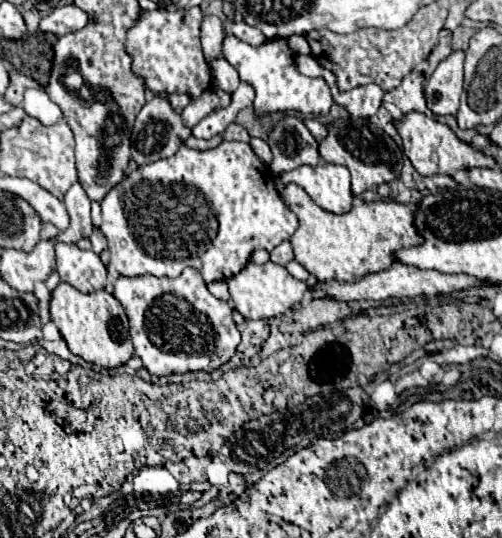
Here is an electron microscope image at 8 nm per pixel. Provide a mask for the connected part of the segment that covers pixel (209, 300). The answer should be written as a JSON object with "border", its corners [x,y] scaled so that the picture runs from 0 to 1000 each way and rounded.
{"border":[[[369,498],[369,506],[345,520],[313,513],[237,517],[225,550],[241,561],[257,591],[269,662],[281,665],[305,699],[424,691],[464,665],[480,636],[464,572],[432,558],[384,498]]]}

